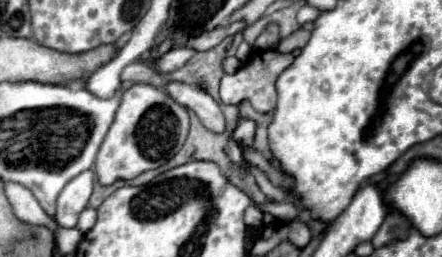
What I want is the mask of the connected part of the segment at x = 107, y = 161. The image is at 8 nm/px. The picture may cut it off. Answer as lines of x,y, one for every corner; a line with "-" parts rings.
134,83
122,93
122,103
116,111
114,123
110,125
110,131
106,133
98,149
94,161
94,173
100,185
112,185
118,179
130,181
144,171
164,165
184,145
188,127
190,127
190,117
186,107
174,103
170,95
166,95
162,89
154,85

